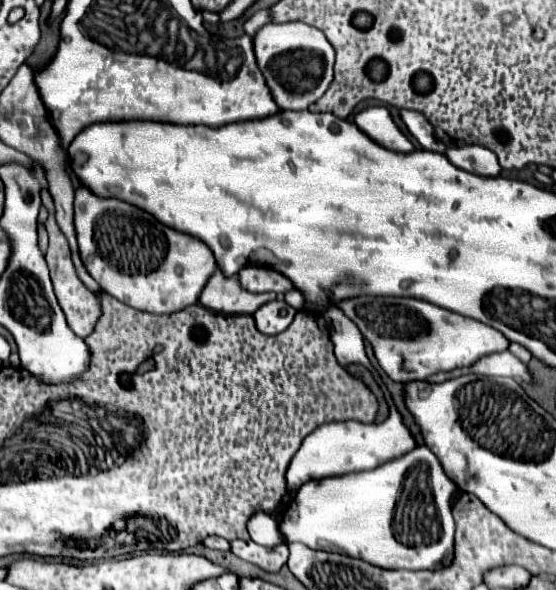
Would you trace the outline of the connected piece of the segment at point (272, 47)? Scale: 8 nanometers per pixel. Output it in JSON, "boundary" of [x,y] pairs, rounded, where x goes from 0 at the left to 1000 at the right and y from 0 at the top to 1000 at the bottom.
{"boundary":[[[486,37],[471,44],[453,68],[464,115],[475,125],[478,142],[507,186],[550,186],[590,153],[597,139],[601,81],[572,47],[547,37]]]}

